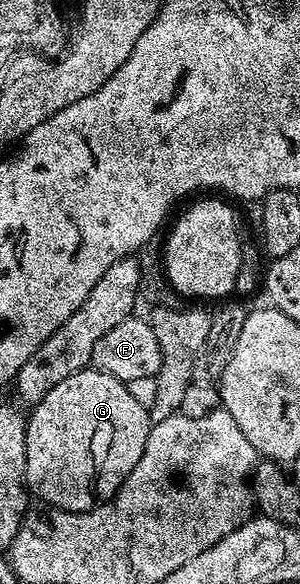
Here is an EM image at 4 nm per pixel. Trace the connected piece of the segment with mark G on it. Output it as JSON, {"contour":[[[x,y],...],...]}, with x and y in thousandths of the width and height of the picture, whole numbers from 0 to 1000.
{"contour":[[[287,628],[267,632],[250,642],[223,642],[223,649],[210,649],[210,656],[183,656],[183,663],[170,663],[170,670],[157,670],[157,676],[137,688],[107,695],[83,729],[83,750],[90,752],[83,827],[100,846],[120,856],[127,851],[130,856],[153,858],[157,863],[177,865],[163,868],[173,868],[180,873],[207,872],[227,878],[287,878],[383,849],[403,829],[423,820],[423,813],[437,813],[437,807],[450,807],[450,793],[463,793],[463,784],[477,779],[477,765],[490,765],[490,745],[503,726],[487,688],[480,685],[470,688],[430,666],[440,664],[420,654],[383,649],[327,632]]]}

